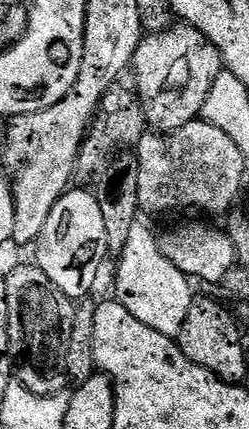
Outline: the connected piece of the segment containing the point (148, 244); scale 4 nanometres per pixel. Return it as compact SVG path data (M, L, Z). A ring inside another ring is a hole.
M136 225L118 263L114 295L117 302L125 305L125 309L129 309L137 321L149 325L149 329L157 329L157 333L162 335L178 337L185 325L185 313L189 313L193 283L181 273L181 269L177 269L177 265L173 265L173 261L169 261L169 257L165 257L157 235L155 239L149 228Z

